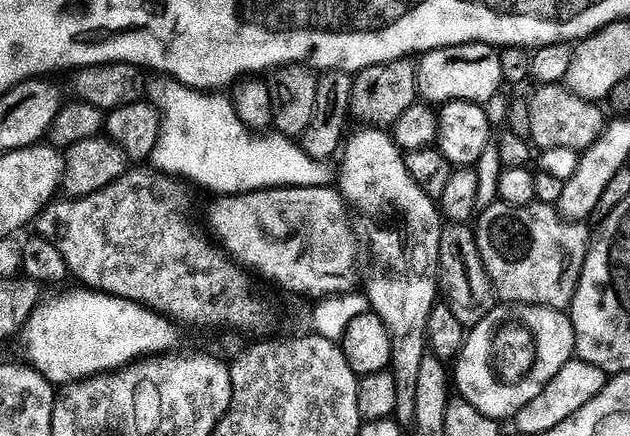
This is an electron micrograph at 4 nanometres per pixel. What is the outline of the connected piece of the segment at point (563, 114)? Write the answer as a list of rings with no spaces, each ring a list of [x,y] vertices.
[[[542,85],[529,98],[529,124],[527,134],[536,151],[569,148],[585,151],[598,142],[605,129],[605,114],[596,103],[576,97],[560,85]]]

